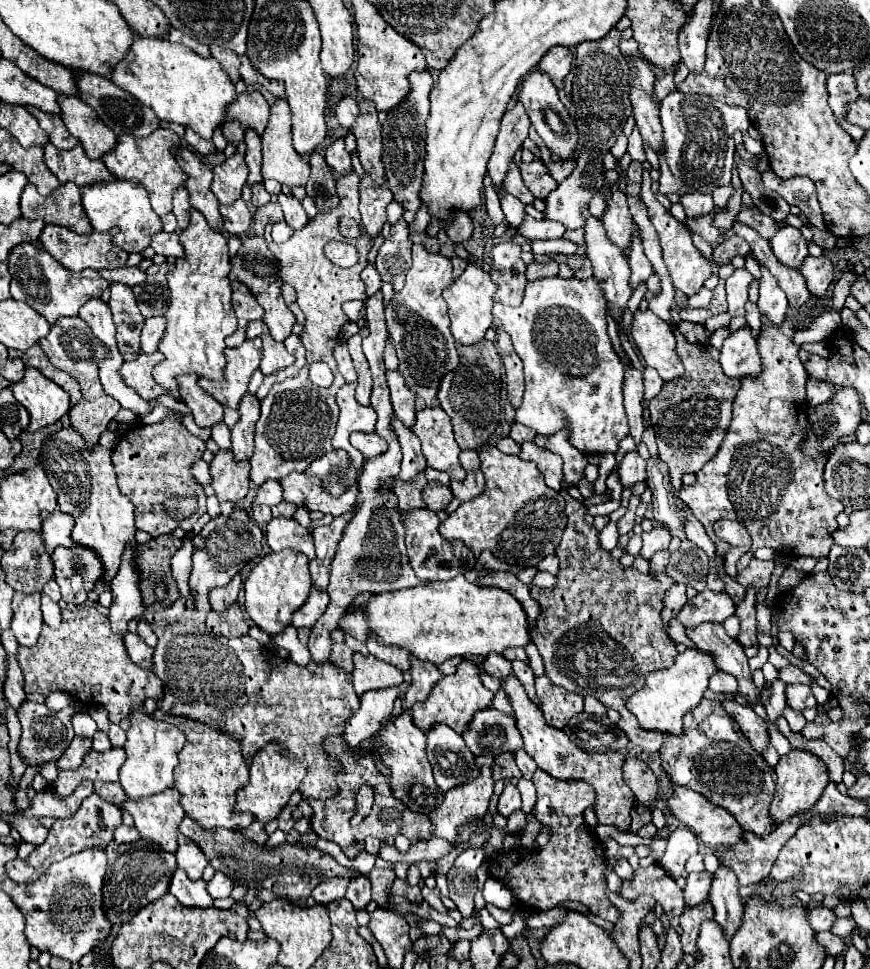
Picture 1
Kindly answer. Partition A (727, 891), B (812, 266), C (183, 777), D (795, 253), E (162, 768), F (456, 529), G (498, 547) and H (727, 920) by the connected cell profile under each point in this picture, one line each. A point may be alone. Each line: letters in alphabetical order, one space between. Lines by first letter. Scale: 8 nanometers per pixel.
A H
B
C
D
E
F G

